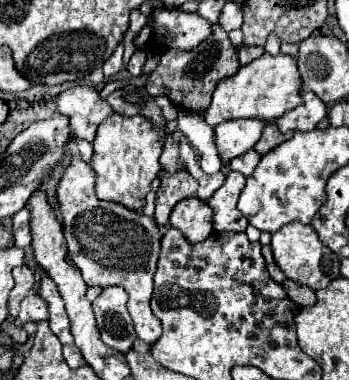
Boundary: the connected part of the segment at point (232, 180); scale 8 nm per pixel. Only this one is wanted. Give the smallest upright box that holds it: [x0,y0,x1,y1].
[207,171,249,231]

